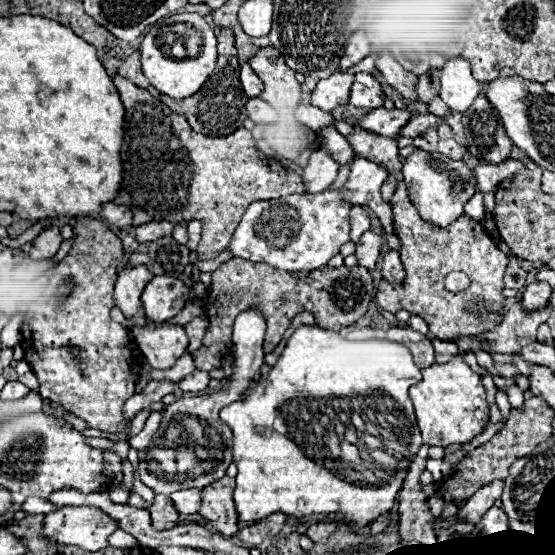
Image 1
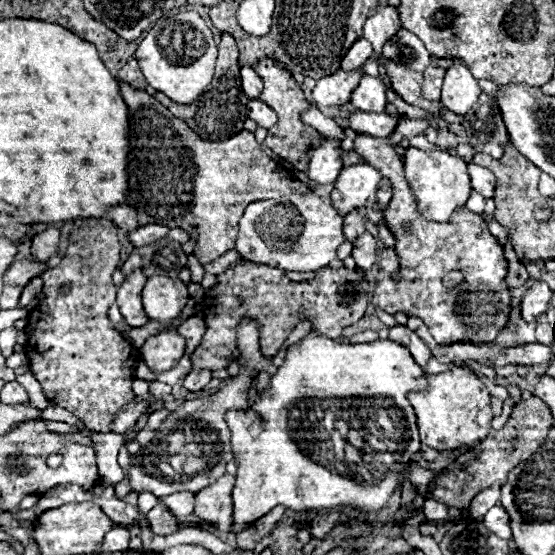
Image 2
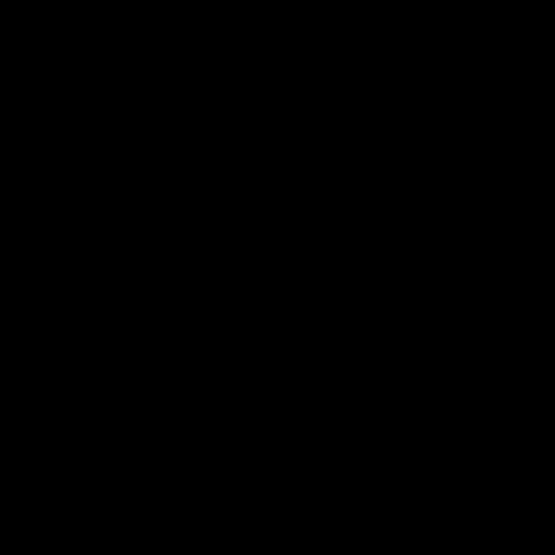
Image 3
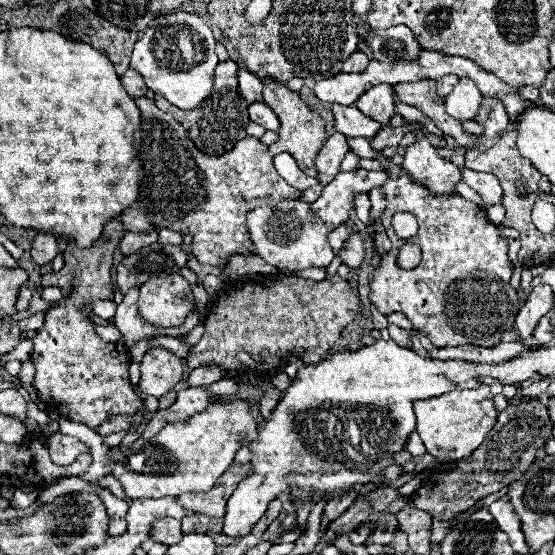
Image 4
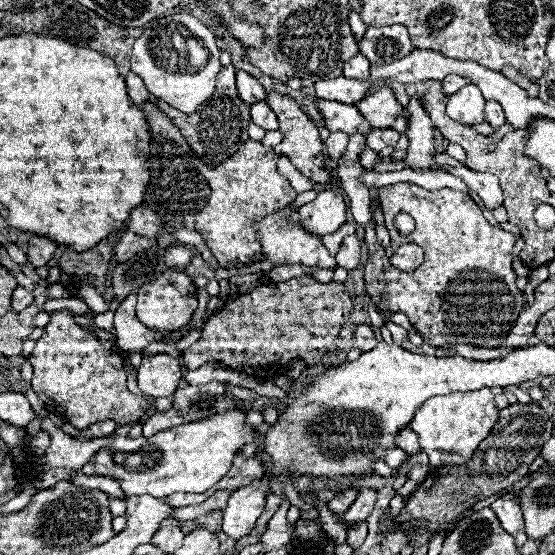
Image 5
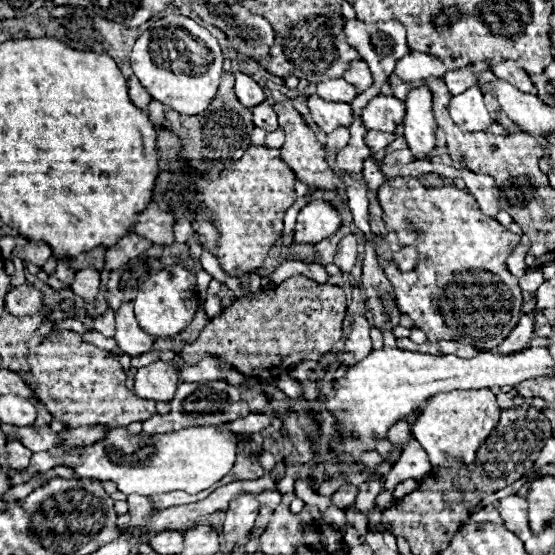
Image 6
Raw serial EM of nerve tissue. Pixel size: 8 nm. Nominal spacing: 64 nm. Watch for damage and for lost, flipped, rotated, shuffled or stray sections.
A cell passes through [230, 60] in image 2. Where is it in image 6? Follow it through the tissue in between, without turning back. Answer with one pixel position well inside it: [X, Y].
[213, 140]

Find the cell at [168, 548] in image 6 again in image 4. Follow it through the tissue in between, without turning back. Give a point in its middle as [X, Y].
[167, 531]

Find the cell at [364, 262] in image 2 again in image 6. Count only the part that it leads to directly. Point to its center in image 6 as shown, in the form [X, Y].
[346, 256]

